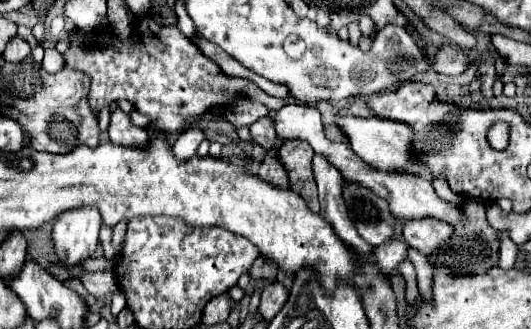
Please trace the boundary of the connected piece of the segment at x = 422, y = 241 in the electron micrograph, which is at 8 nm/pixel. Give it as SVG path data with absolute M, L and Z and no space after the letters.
M435 217L411 219L411 221L405 221L403 225L405 241L413 249L421 251L423 255L437 253L439 247L451 237L451 233L453 233L453 227Z

